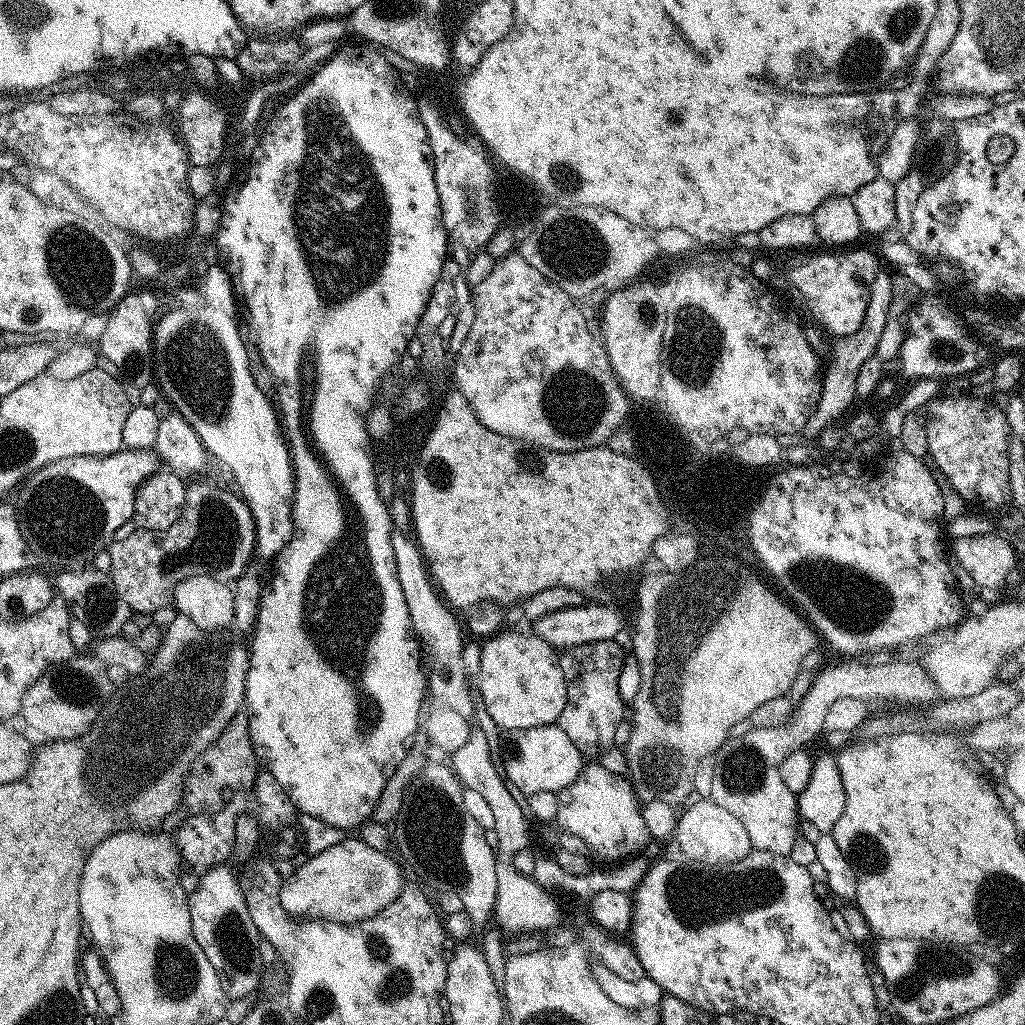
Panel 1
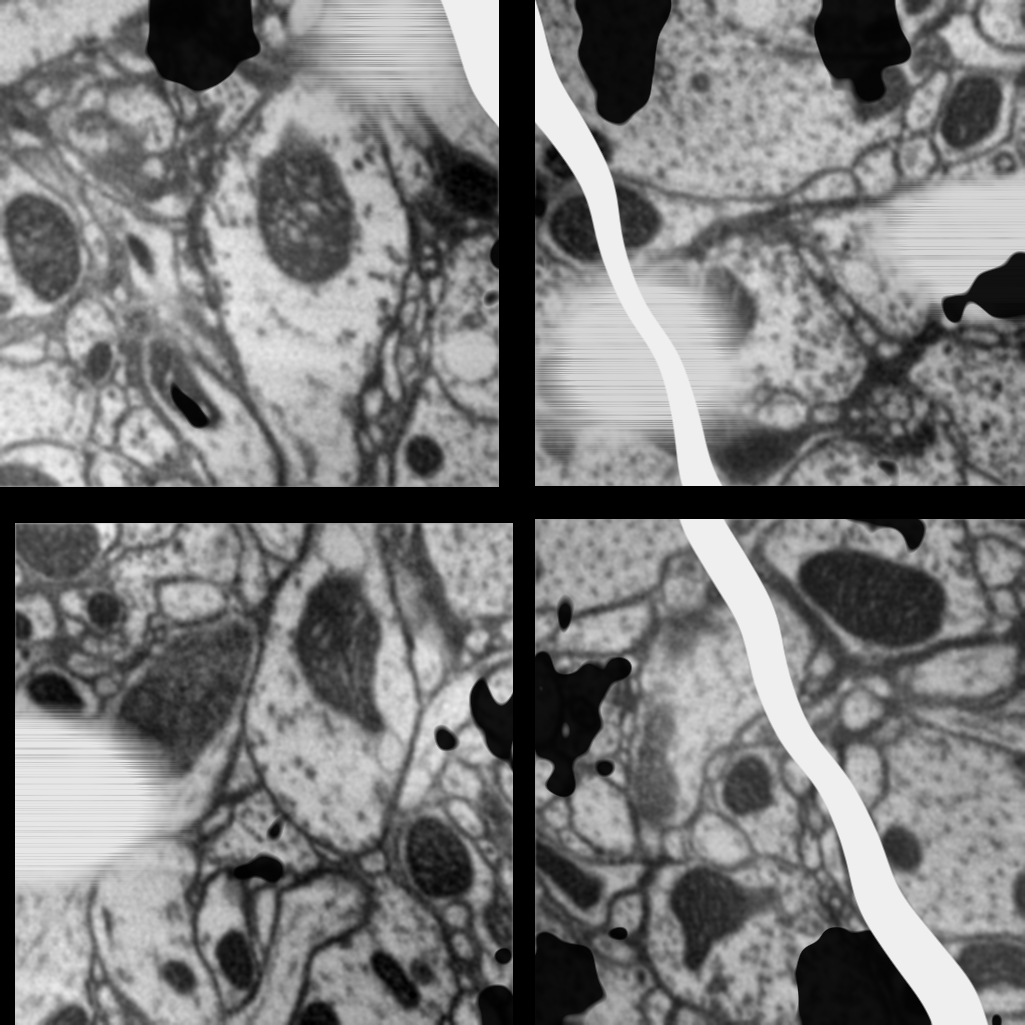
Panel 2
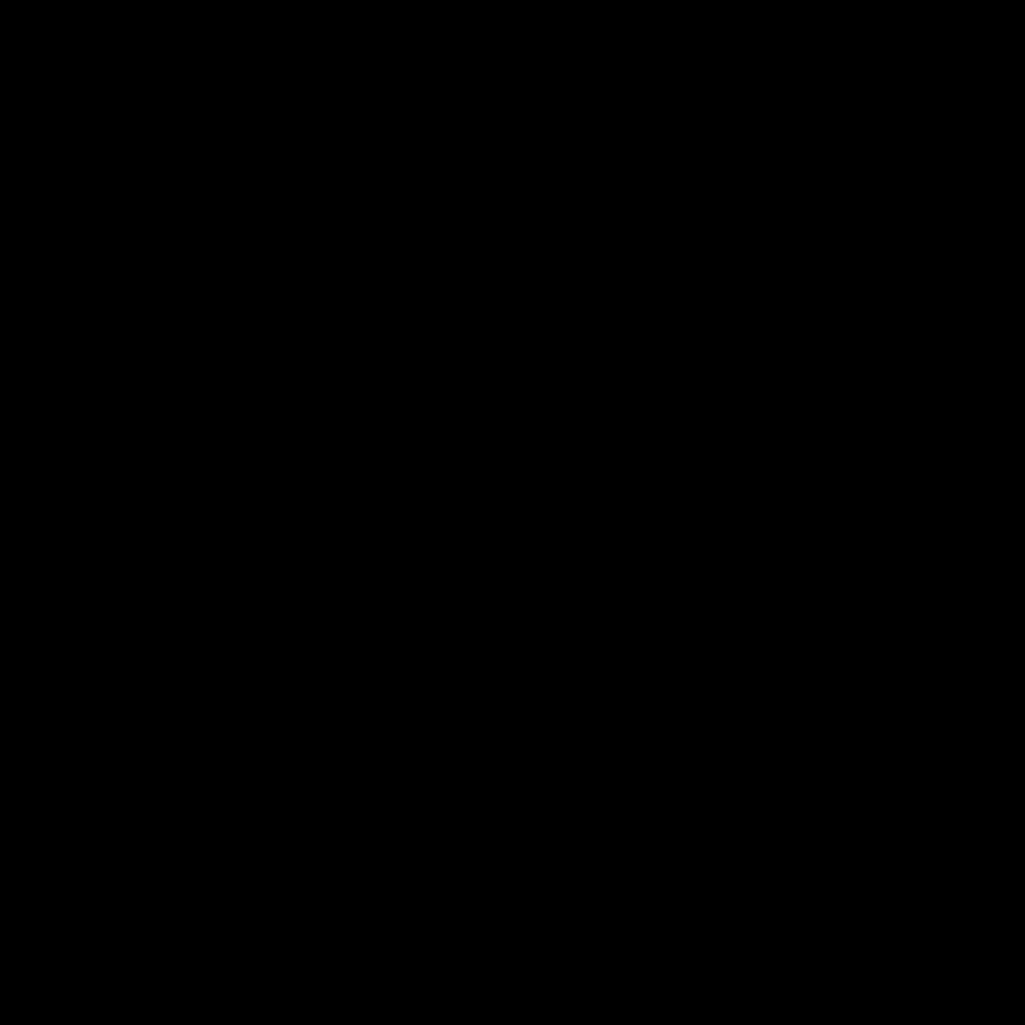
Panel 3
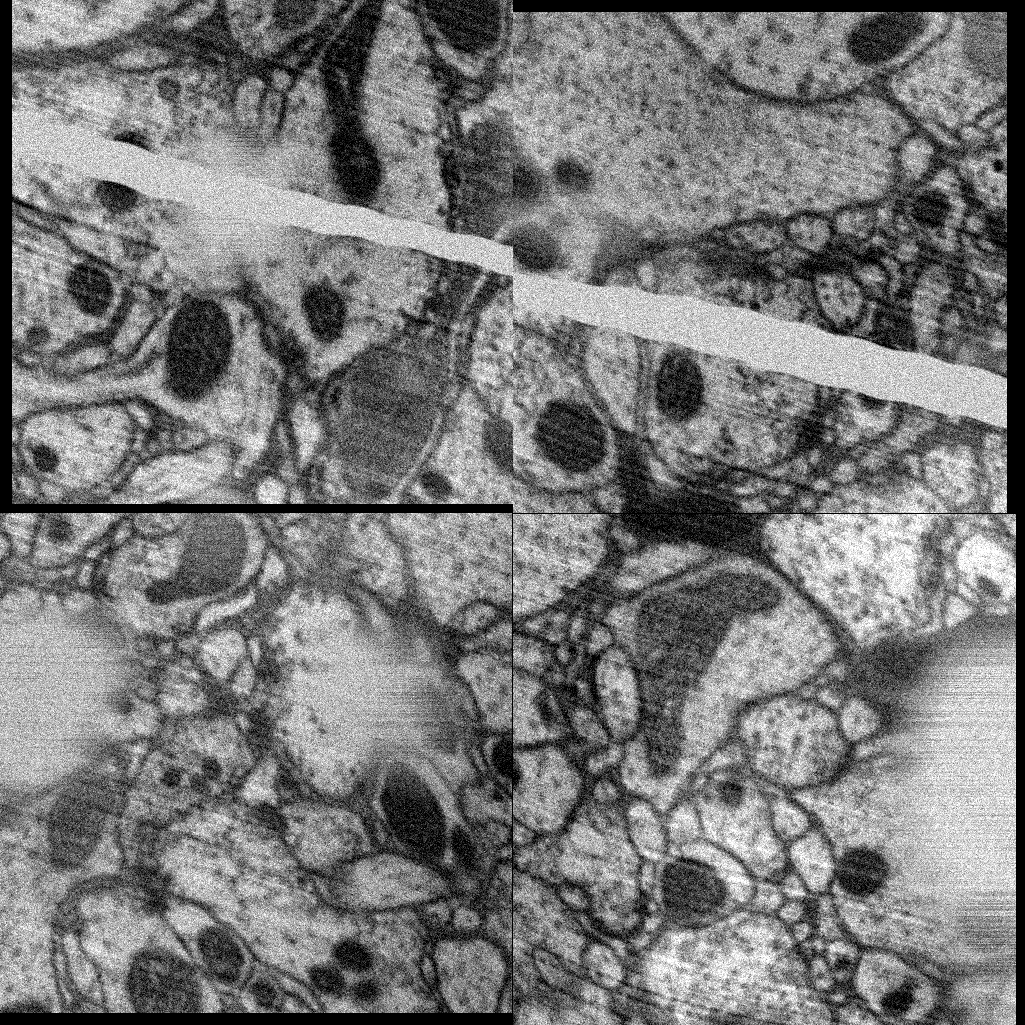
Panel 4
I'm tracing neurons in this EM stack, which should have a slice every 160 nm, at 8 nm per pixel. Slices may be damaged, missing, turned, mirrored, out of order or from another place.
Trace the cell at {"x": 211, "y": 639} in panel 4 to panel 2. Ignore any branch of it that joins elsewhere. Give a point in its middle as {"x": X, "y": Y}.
{"x": 186, "y": 602}

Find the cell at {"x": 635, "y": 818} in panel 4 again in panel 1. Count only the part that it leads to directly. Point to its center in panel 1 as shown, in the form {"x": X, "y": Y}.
{"x": 660, "y": 818}

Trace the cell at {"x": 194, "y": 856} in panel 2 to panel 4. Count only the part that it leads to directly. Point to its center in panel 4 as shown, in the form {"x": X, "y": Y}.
{"x": 162, "y": 1003}

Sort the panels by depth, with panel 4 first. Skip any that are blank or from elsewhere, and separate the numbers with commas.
4, 1, 2

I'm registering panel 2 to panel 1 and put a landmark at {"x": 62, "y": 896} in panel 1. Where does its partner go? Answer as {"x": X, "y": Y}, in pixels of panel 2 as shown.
{"x": 62, "y": 913}

